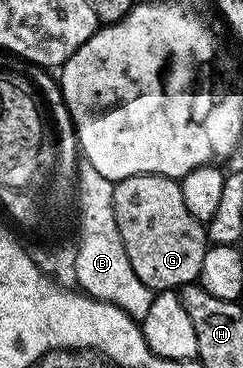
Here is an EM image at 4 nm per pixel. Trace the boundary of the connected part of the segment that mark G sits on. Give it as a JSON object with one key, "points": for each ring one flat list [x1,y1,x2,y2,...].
{"points":[[142,173,134,177,115,180,113,189,114,218,118,232,122,237,130,266,138,275,138,280,148,286,154,293,176,291,187,283,195,283,202,273,202,261,209,249,208,232,205,224,186,209,186,201,182,198,182,189,177,180,165,175]]}

